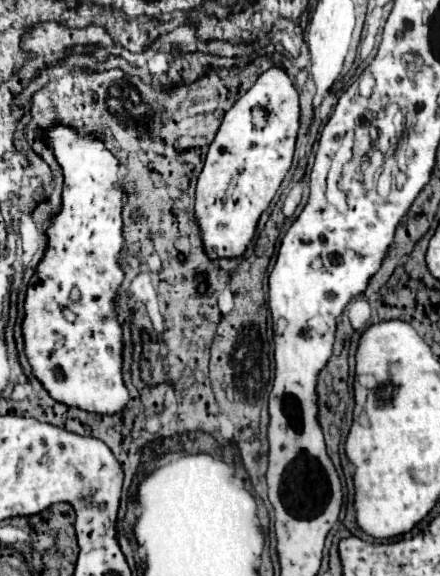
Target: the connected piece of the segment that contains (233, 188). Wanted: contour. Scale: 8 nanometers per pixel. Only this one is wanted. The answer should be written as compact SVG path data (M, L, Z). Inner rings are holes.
M278 67L262 73L246 95L226 111L222 125L208 147L204 169L196 185L194 215L208 259L234 259L246 253L260 215L268 209L292 165L298 127L298 91L294 89L288 73ZM254 107L264 107L268 111L268 119L260 129L256 129L252 121Z

